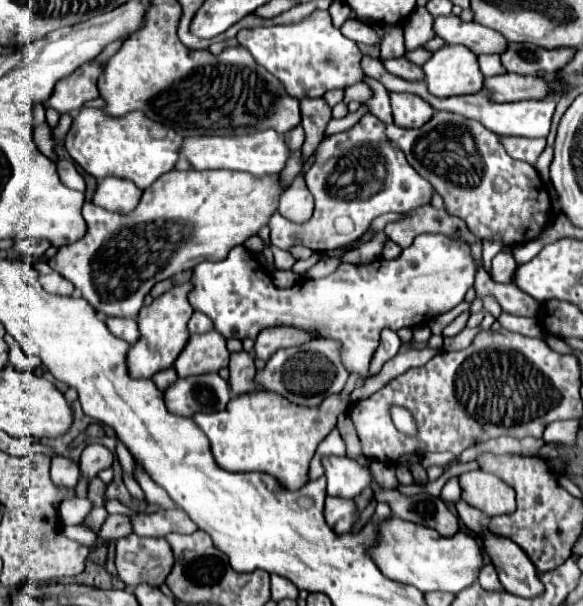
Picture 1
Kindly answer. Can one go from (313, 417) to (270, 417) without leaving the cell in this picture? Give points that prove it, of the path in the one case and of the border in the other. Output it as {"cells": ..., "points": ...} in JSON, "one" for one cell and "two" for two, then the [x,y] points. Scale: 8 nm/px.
{"cells":"one","points":[[291,413]]}

